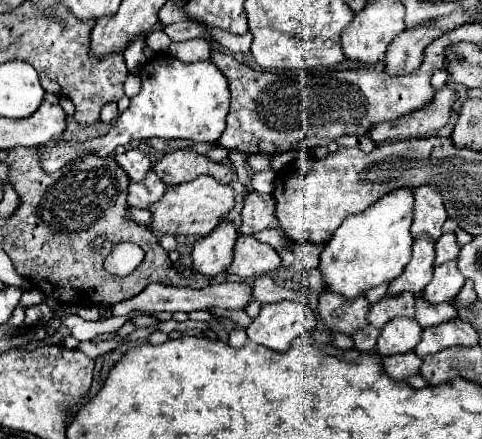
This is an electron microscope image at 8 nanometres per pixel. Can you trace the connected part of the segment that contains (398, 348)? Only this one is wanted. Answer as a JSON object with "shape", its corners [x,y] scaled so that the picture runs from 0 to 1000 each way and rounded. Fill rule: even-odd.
{"shape":[[[820,727],[795,745],[790,768],[782,777],[782,800],[790,813],[849,804],[861,795],[861,786],[869,777],[873,777],[873,749],[861,727],[853,727],[853,731]]]}

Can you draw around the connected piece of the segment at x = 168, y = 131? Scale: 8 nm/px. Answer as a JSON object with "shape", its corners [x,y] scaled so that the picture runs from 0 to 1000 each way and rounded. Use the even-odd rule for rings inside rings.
{"shape":[[[330,121],[293,153],[293,212],[272,226],[272,239],[259,257],[247,262],[234,294],[205,317],[185,317],[176,326],[156,321],[118,321],[81,335],[85,371],[93,390],[118,390],[147,362],[168,358],[172,349],[226,353],[243,335],[272,326],[276,317],[396,317],[400,326],[450,321],[467,294],[467,267],[475,253],[475,198],[467,171],[438,139],[376,144],[351,121]]]}

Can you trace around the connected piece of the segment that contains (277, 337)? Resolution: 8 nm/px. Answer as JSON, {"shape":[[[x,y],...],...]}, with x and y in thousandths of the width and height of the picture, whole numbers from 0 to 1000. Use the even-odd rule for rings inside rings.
{"shape":[[[579,686],[546,695],[537,722],[512,745],[512,768],[525,781],[587,804],[604,795],[620,763],[649,754],[654,740],[658,727],[637,695],[620,686]]]}

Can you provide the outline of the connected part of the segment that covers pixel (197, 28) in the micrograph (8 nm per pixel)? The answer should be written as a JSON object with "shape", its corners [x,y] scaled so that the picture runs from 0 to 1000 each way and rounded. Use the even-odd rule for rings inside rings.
{"shape":[[[376,48],[376,52],[363,52],[363,57],[346,57],[342,75],[359,93],[392,93],[392,89],[413,89],[413,84],[442,93],[438,75],[421,57],[413,57],[405,48]]]}

